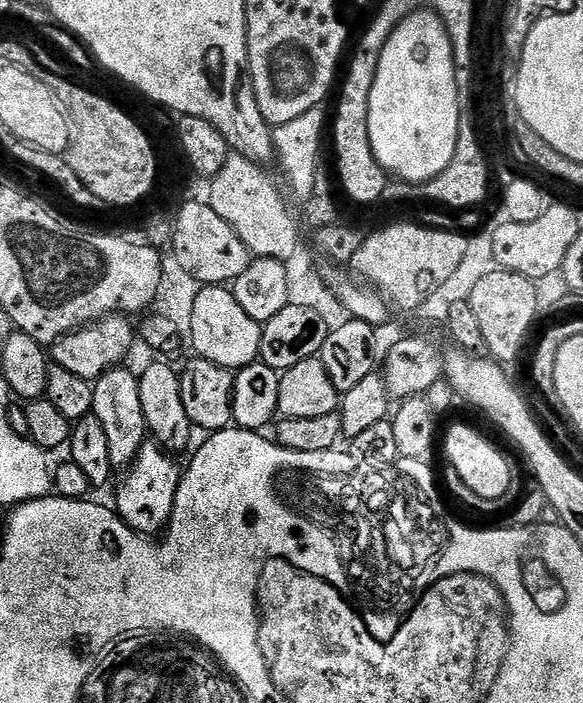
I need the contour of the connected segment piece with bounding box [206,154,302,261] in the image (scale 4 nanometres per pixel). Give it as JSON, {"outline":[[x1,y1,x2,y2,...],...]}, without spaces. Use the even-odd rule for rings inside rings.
{"outline":[[229,155,226,166,222,166,217,176,211,177,209,184,212,185,208,188,206,200,211,204,214,214,230,224,234,234,238,234,253,257,286,261,301,247,302,242,296,234,296,220,283,194,264,171,253,160]]}

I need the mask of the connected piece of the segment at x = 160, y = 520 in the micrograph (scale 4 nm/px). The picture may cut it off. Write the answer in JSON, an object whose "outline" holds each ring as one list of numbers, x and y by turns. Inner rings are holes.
{"outline":[[145,442,121,475,125,476,116,488,114,511,126,522,126,526,130,526,134,531,141,534,160,534,167,529,182,475,181,465,176,465,172,460,175,459,159,444]]}

